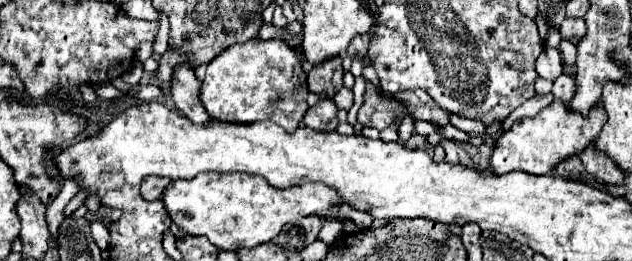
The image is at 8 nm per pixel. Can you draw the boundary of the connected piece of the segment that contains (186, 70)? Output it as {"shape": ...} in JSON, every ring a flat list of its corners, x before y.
{"shape":[[188,61,176,65,170,79,170,93,174,105,194,123,206,123,210,115,200,105,198,89,200,89,200,79,194,75,194,65,190,65]]}

